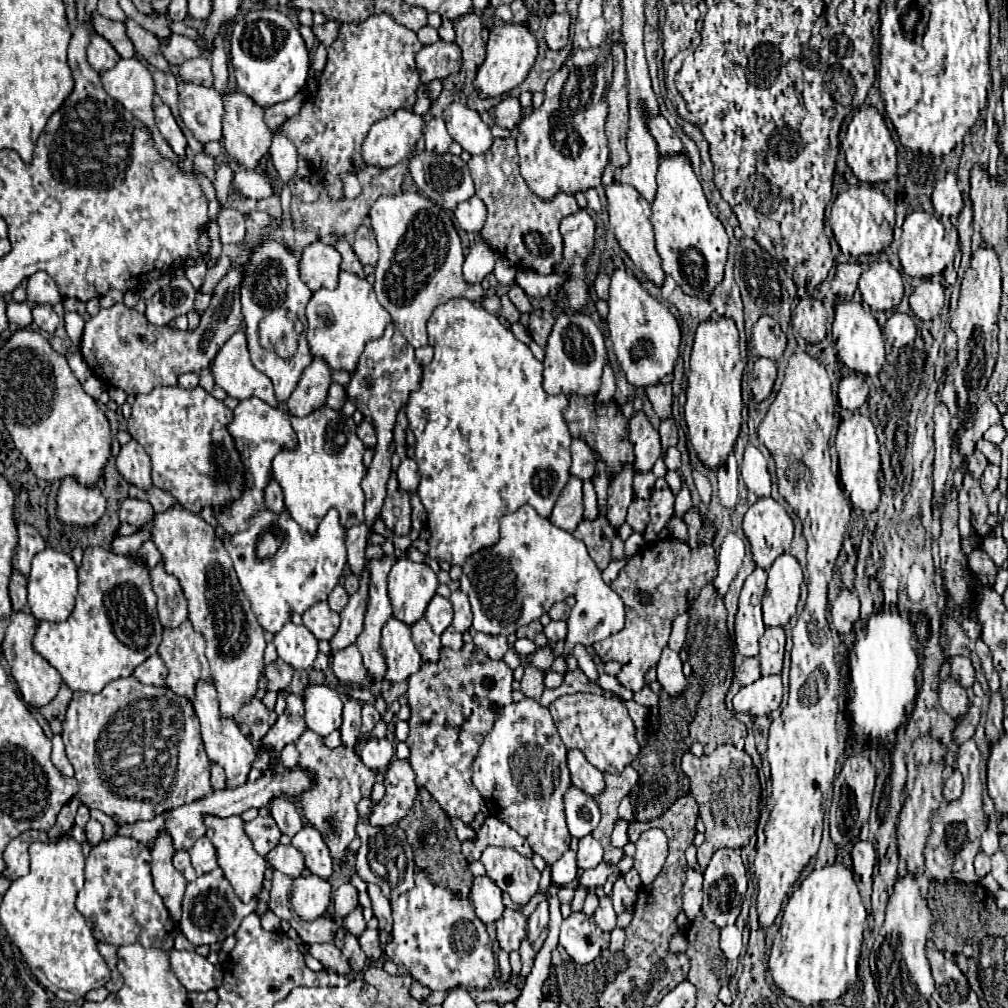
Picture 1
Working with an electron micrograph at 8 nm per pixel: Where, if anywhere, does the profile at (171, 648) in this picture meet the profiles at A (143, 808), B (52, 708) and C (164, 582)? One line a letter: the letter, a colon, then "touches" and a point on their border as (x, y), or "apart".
A: touches (178, 694)
B: apart
C: touches (176, 626)

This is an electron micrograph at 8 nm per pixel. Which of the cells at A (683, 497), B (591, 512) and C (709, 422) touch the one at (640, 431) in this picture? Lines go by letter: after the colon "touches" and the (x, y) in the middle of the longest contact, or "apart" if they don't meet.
A: apart
B: apart
C: apart

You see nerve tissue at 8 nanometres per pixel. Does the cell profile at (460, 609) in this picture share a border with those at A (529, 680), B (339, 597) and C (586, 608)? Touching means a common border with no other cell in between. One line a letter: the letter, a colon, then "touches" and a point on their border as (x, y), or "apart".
A: apart
B: apart
C: touches (470, 605)

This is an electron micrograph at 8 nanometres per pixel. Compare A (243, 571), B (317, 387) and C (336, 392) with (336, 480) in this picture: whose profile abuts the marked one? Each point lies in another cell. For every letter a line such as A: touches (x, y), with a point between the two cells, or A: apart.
A: touches (319, 521)
B: touches (306, 414)
C: touches (331, 407)

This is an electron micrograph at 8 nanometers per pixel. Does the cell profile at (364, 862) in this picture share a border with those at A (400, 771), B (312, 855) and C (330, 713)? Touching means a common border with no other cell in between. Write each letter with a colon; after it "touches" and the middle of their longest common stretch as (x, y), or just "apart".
A: touches (381, 826)
B: apart
C: apart

